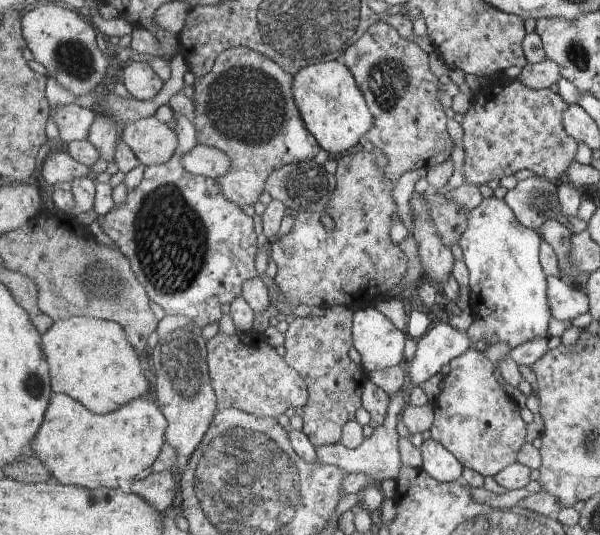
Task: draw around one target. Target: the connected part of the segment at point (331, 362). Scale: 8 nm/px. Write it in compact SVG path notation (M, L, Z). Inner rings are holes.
M334 306L322 317L298 317L284 334L284 359L305 379L309 389L303 430L316 447L341 443L345 424L355 421L355 412L364 406L364 386L369 378L364 367L349 358L349 350L354 347L354 311L348 306Z

